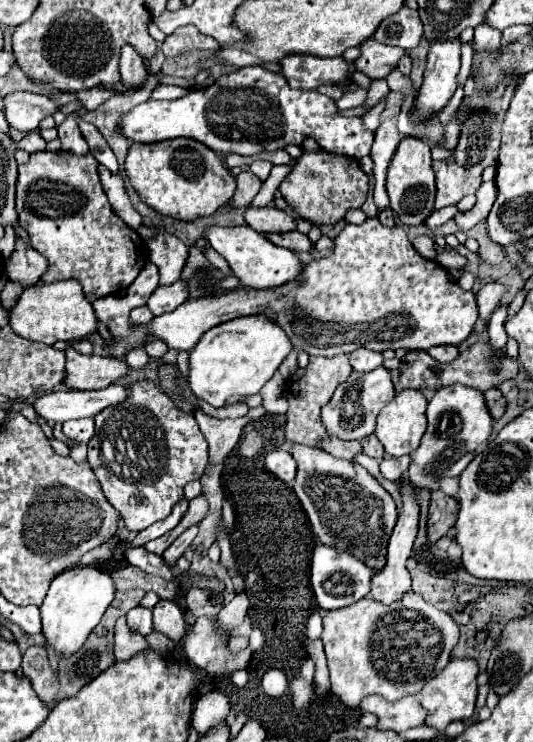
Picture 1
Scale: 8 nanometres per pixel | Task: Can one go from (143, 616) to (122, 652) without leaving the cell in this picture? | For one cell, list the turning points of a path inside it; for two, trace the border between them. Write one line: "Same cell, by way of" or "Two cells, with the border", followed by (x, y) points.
Two cells, with the border (125, 616), (127, 617), (128, 626), (132, 630), (139, 632), (140, 634), (142, 634), (142, 636), (145, 637)

